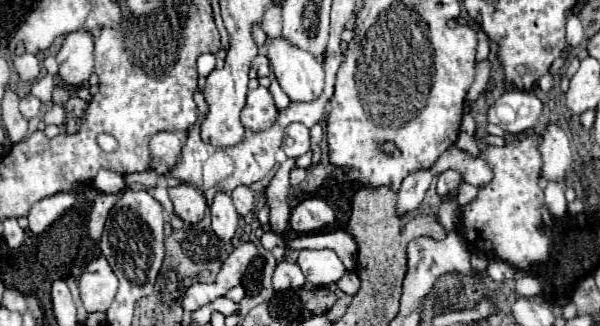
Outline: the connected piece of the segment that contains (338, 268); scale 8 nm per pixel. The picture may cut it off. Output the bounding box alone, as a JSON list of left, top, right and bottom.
[297,249,347,287]

